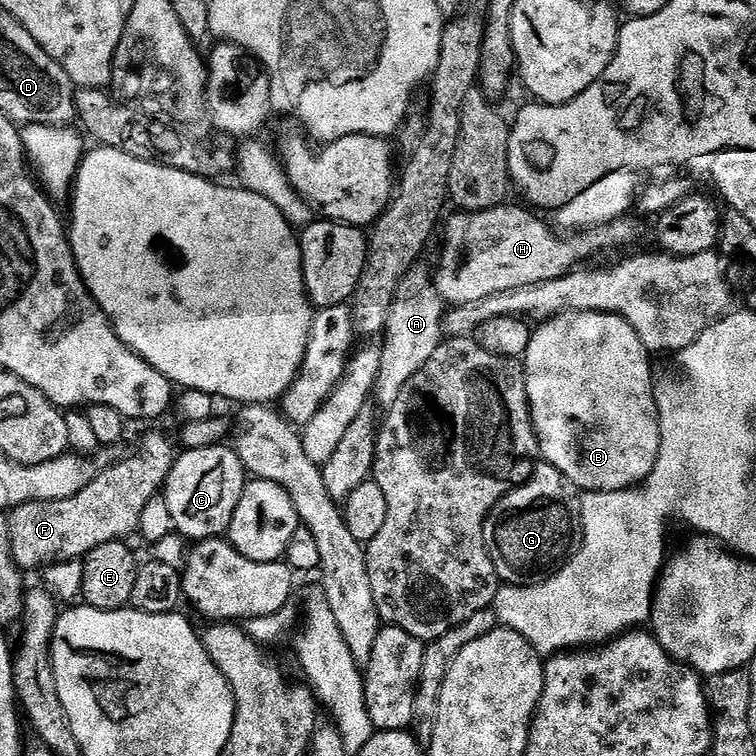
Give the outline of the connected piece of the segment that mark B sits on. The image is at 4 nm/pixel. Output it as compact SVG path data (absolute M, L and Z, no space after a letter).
M567 312L564 316L555 316L553 320L543 321L533 331L532 341L524 352L522 363L536 440L540 444L543 459L553 464L577 489L590 492L621 492L623 488L635 488L654 470L654 462L658 462L660 449L660 416L656 413L654 371L652 372L652 364L648 359L648 347L642 342L642 338L638 338L634 326L630 326L630 322L624 317L611 316L608 312Z

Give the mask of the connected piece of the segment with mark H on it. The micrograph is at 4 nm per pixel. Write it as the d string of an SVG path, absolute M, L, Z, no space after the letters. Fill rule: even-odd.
M505 202L490 210L457 211L456 216L447 217L448 225L446 220L442 228L444 257L434 277L436 291L445 305L482 302L482 298L490 298L494 294L506 294L510 290L522 290L526 286L560 279L588 262L583 260L600 256L611 248L624 248L640 236L640 224L633 218L615 220L606 226L586 228L582 232L557 234L536 217L539 215L535 211L524 208L515 208L512 202ZM456 248L460 251L457 268Z

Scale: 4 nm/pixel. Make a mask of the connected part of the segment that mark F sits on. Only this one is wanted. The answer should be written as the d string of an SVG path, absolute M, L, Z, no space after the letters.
M148 432L140 440L133 456L113 468L97 471L94 482L74 498L58 502L26 502L11 509L10 542L12 557L22 570L47 570L53 564L76 562L90 550L115 540L127 541L140 531L146 504L163 489L178 455L177 445L160 432Z

